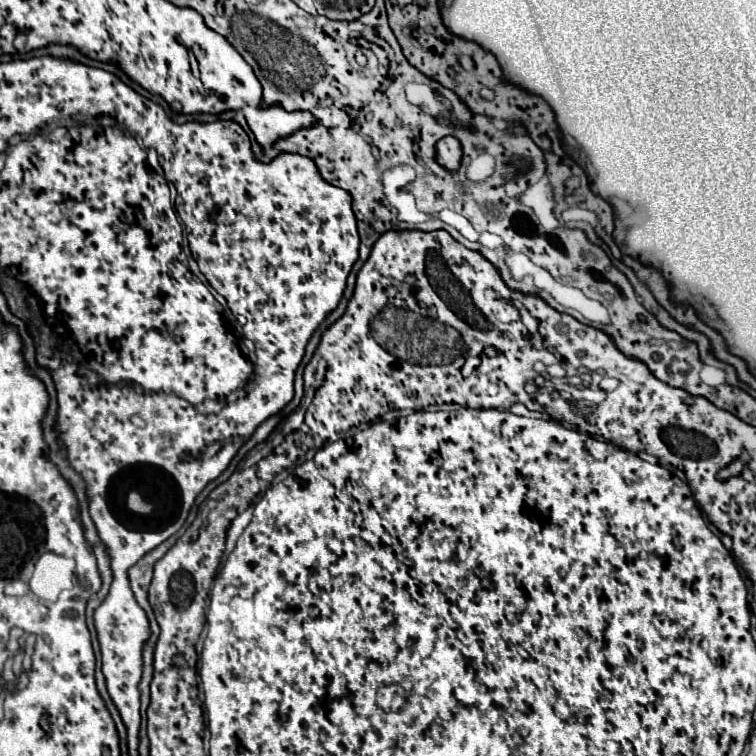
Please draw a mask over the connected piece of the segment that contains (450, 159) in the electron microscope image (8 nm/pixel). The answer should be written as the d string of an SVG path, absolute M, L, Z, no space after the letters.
M442 138L438 144L438 162L442 166L446 166L448 170L456 170L460 166L460 156L462 156L462 148L460 148L460 142L456 138Z

